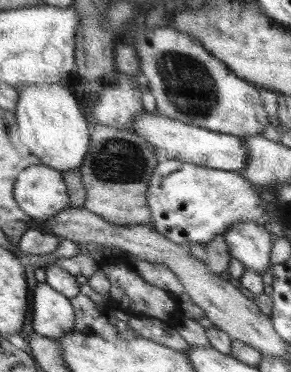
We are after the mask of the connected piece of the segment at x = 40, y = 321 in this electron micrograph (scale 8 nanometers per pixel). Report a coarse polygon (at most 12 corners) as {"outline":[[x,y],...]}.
{"outline":[[47,283],[33,292],[33,330],[61,339],[74,330],[72,301]]}

